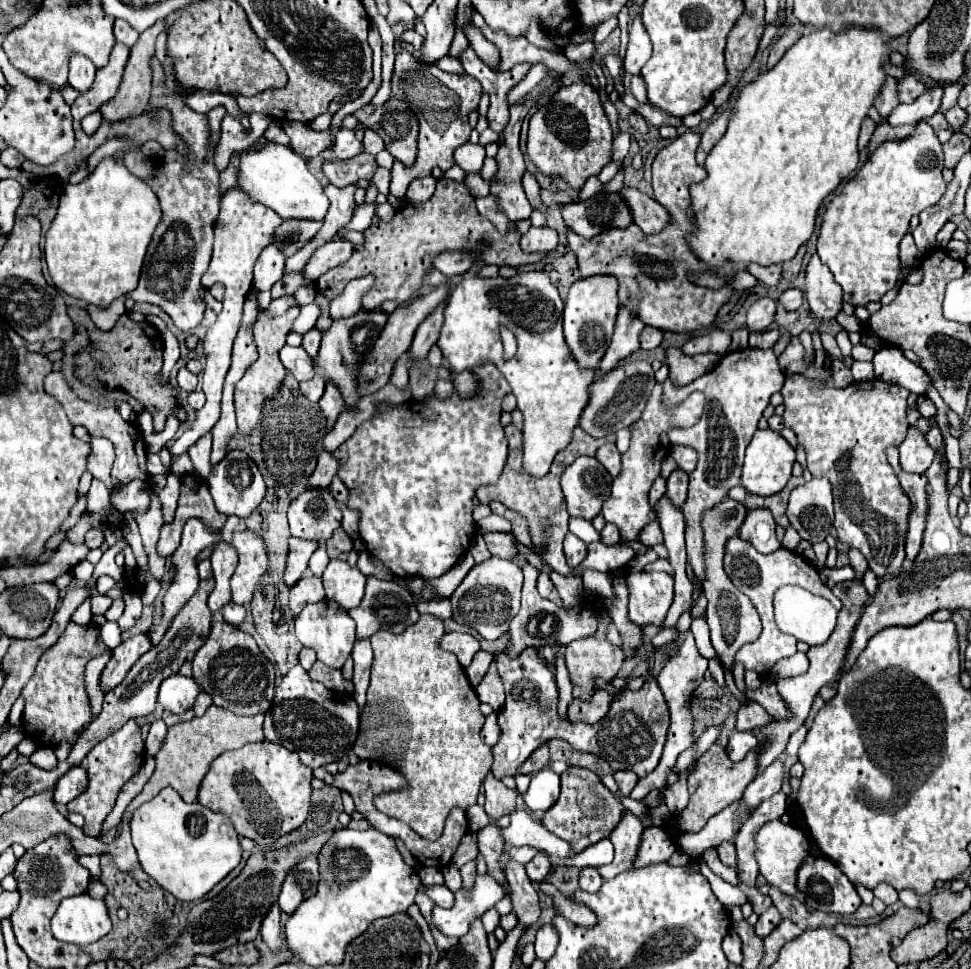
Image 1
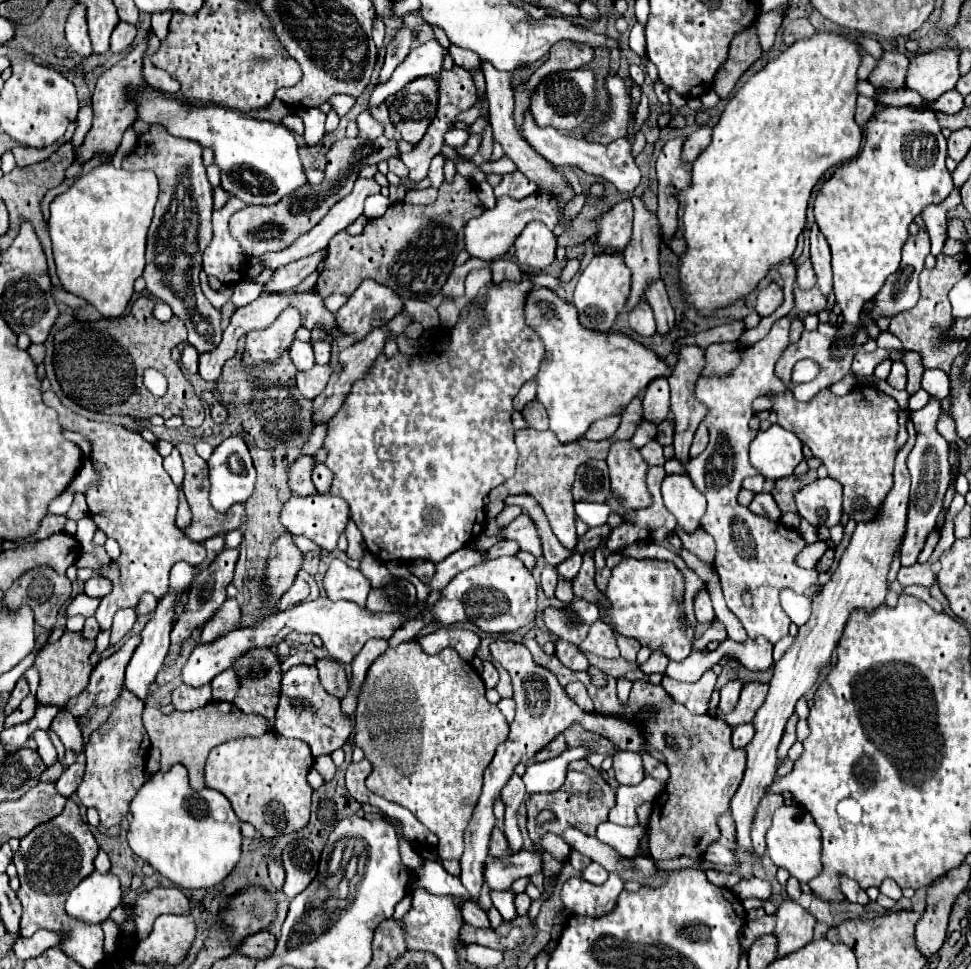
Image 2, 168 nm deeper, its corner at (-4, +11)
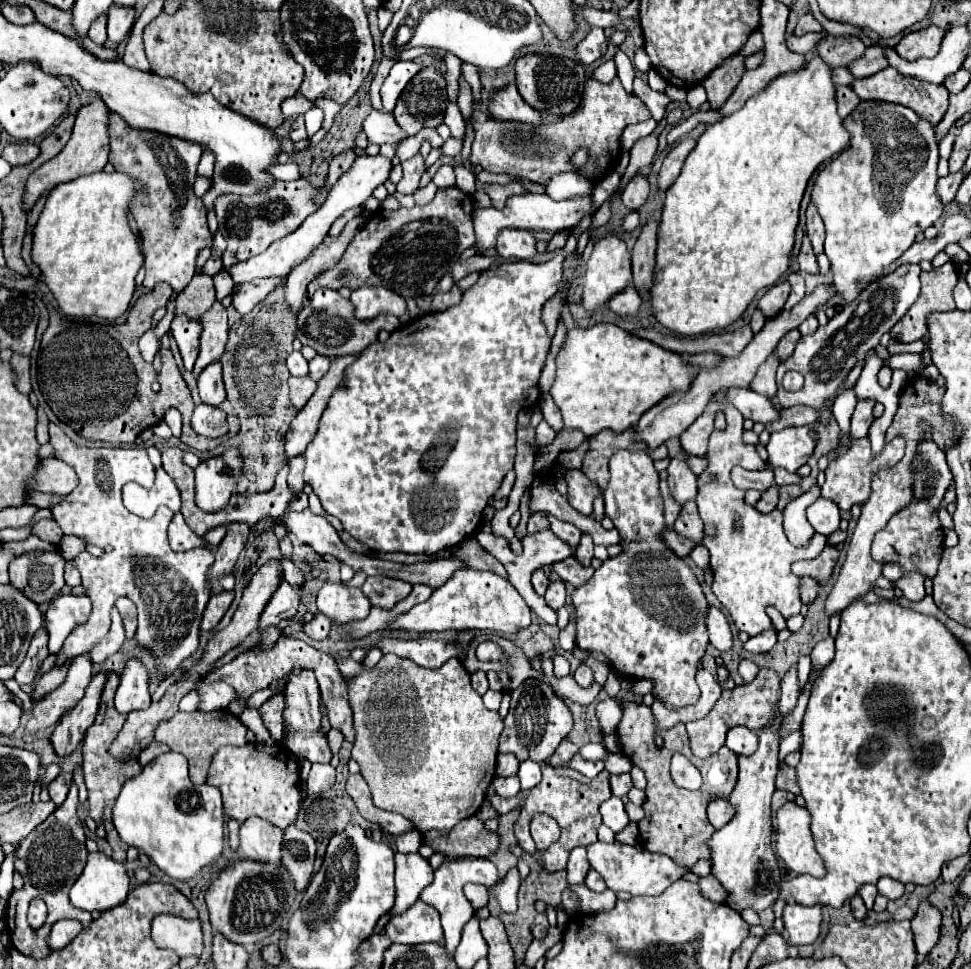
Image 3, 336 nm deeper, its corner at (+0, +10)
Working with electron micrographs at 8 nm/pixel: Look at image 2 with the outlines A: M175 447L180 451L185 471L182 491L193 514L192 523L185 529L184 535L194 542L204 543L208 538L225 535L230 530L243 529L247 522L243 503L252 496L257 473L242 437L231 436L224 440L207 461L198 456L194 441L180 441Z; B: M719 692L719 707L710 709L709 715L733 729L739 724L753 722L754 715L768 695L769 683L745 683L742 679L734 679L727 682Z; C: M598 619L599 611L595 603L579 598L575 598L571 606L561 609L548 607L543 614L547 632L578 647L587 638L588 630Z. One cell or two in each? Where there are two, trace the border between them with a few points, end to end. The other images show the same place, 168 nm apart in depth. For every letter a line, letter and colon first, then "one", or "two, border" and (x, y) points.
A: two, border (207, 461), (209, 503), (220, 512), (225, 512), (237, 502), (242, 503)
B: two, border (745, 683), (739, 691), (736, 702), (731, 710), (725, 712), (719, 706)
C: one

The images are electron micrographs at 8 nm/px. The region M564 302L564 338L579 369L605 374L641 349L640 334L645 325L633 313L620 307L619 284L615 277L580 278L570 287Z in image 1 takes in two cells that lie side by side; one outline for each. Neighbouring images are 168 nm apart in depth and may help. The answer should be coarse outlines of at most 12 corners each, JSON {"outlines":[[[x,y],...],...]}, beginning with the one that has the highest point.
{"outlines":[[[580,278],[563,332],[579,369],[598,373],[619,313],[619,284]],[[620,307],[598,373],[641,349],[644,323]]]}

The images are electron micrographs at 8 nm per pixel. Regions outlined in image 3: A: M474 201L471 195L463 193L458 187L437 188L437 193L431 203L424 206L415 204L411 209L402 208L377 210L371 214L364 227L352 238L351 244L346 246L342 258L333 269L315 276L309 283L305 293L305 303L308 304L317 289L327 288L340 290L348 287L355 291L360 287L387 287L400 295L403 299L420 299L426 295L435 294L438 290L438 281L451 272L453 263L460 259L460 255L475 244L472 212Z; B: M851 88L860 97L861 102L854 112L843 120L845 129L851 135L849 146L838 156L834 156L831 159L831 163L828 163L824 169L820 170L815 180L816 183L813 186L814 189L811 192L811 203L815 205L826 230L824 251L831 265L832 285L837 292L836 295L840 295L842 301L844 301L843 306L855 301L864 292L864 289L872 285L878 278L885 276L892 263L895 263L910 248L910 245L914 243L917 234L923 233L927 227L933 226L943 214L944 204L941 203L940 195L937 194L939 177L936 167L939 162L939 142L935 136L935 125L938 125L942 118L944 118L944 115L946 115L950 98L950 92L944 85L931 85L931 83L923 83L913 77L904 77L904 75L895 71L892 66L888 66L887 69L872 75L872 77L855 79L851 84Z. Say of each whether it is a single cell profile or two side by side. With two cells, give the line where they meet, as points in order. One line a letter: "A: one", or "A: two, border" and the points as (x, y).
A: one
B: two, border (861, 100), (881, 100), (907, 106), (934, 126)

